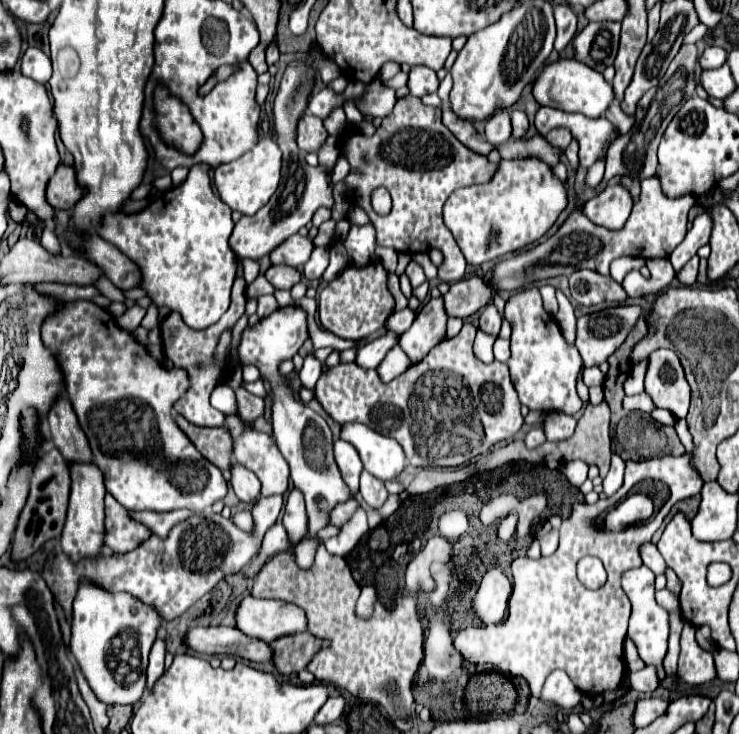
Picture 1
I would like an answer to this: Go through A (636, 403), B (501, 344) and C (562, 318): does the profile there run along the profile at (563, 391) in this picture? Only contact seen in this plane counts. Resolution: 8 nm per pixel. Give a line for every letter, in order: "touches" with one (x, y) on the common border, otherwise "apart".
A: apart
B: touches (509, 350)
C: touches (562, 332)

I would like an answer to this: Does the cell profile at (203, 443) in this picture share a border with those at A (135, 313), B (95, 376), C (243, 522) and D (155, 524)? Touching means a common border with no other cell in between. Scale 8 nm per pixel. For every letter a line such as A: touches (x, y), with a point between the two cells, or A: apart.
A: apart
B: touches (194, 444)
C: apart
D: apart

